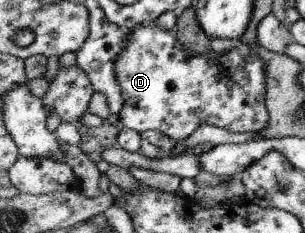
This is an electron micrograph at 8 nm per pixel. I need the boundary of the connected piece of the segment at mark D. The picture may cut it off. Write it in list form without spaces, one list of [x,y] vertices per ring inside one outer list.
[[[155,23],[136,25],[136,29],[128,33],[124,49],[120,49],[114,60],[116,83],[120,85],[120,95],[124,101],[117,119],[126,129],[132,129],[138,134],[146,130],[160,132],[174,144],[176,141],[184,141],[202,123],[230,133],[259,132],[266,127],[268,115],[264,103],[264,63],[251,48],[254,43],[248,47],[240,43],[226,53],[210,50],[204,55],[192,55],[190,49],[182,49],[174,32],[164,31],[156,27]]]

